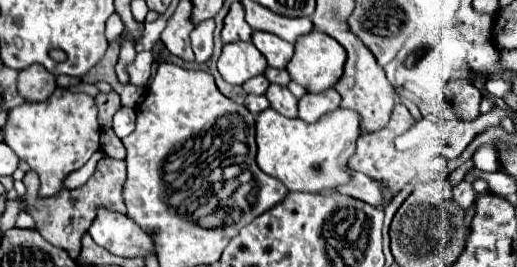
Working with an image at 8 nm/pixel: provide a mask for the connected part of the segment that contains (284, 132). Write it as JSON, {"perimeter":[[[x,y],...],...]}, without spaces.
{"perimeter":[[[266,109],[256,117],[258,165],[264,173],[278,177],[290,191],[324,193],[348,183],[348,159],[356,149],[360,131],[360,115],[350,109],[326,113],[320,121],[308,125],[302,119],[290,119],[274,109]]]}

